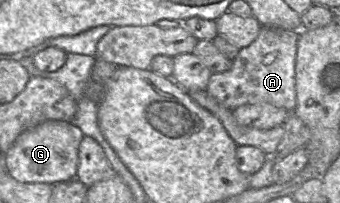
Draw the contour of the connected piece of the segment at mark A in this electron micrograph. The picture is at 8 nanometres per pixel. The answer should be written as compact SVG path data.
M262 26L257 38L240 49L230 70L212 73L206 91L231 110L243 104L269 103L294 113L297 105L295 67L298 39L298 31Z

